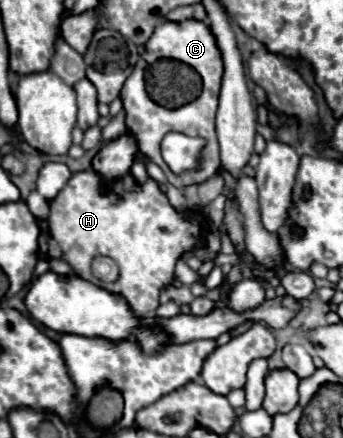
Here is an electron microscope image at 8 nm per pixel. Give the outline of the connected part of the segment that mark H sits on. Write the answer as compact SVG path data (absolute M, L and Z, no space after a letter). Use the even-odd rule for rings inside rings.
M94 170L72 174L72 178L62 188L62 192L50 202L48 224L50 224L50 236L62 248L62 258L70 264L74 274L108 290L110 294L122 296L128 302L130 310L138 316L154 316L156 308L160 306L160 302L158 302L160 290L164 286L172 284L172 280L174 280L176 262L182 258L182 254L202 246L204 238L206 238L206 230L208 230L208 224L204 222L204 218L200 214L176 210L168 202L166 194L160 190L156 180L148 178L144 184L140 184L128 172L112 182L104 182L104 178ZM96 256L110 256L118 264L120 278L116 282L102 286L100 280L92 278L90 264L92 264L92 258L96 258Z

